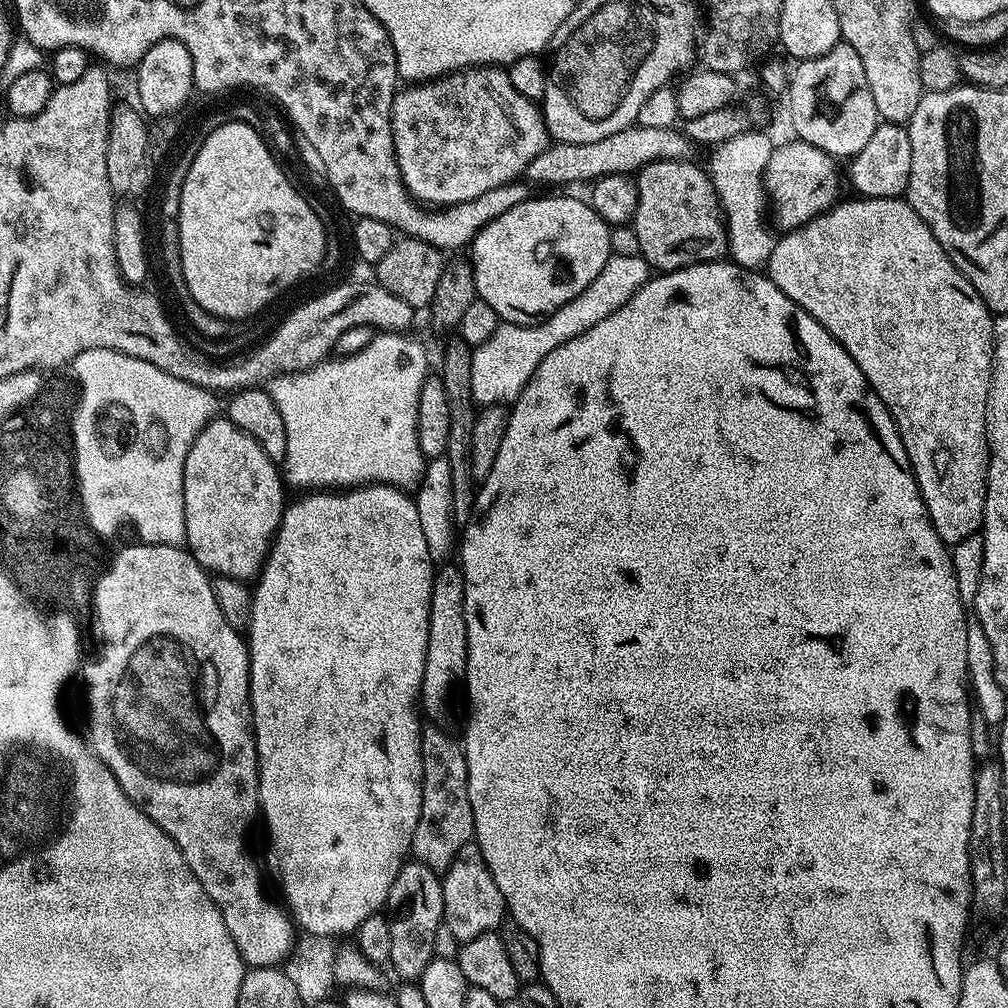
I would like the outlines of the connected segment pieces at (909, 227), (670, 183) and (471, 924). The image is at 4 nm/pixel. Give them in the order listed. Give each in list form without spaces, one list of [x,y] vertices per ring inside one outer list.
[[[851,198],[843,204],[824,211],[820,216],[795,228],[792,231],[785,231],[777,239],[773,253],[766,265],[766,275],[769,280],[786,294],[806,314],[813,316],[819,324],[829,332],[835,340],[858,362],[858,370],[866,378],[866,382],[882,398],[882,402],[888,407],[888,413],[894,418],[896,429],[900,432],[902,446],[906,446],[908,461],[912,463],[912,472],[920,487],[920,493],[924,499],[926,510],[932,519],[934,530],[938,538],[949,546],[962,542],[962,538],[970,538],[977,535],[984,527],[984,499],[986,498],[986,486],[988,485],[988,392],[992,388],[992,350],[994,337],[992,326],[994,323],[993,313],[989,312],[984,304],[984,299],[974,290],[974,286],[954,266],[952,259],[942,250],[938,238],[922,222],[922,218],[908,205],[904,198]]]
[[[688,158],[678,160],[655,160],[652,164],[648,164],[640,169],[635,177],[636,189],[638,190],[638,206],[634,217],[634,225],[636,224],[636,244],[639,255],[648,261],[653,269],[659,270],[661,273],[676,272],[680,268],[688,268],[692,264],[709,264],[711,260],[719,260],[728,252],[728,234],[725,228],[725,220],[721,213],[720,202],[716,197],[715,188],[709,179],[709,173],[699,168],[696,164],[691,164]]]
[[[469,842],[458,850],[454,862],[442,874],[442,902],[444,903],[443,927],[454,934],[458,942],[478,938],[478,934],[497,931],[505,923],[506,909],[502,890],[482,858],[482,850],[474,842]]]

